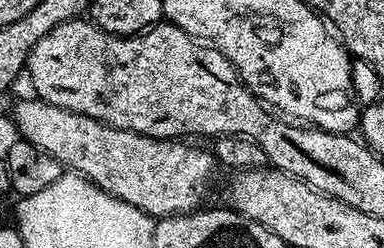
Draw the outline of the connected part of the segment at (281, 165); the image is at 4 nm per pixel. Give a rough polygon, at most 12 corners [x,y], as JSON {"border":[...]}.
{"border":[[88,20],[28,55],[35,97],[176,140],[257,140],[275,169],[322,170],[268,131],[213,46],[171,24]]}

